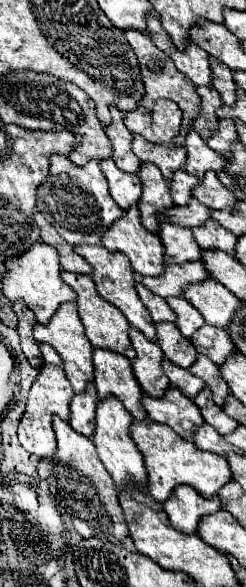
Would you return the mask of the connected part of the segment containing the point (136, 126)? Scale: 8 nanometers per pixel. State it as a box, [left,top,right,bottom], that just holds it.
[123,29,201,145]

